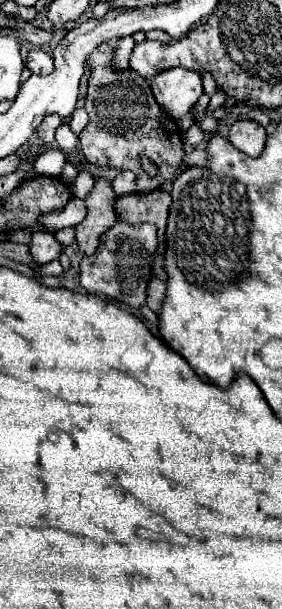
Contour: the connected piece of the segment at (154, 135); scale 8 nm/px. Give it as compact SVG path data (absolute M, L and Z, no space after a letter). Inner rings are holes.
M100 43L96 47L96 51L92 51L92 55L88 55L88 65L90 65L90 79L88 79L88 97L86 97L86 111L90 117L90 123L84 127L82 137L80 137L80 145L82 145L82 153L86 157L88 163L98 165L102 169L128 169L132 173L136 173L136 191L140 193L148 193L152 189L157 189L164 183L174 179L180 171L182 171L182 139L180 135L172 135L172 139L168 137L168 133L162 129L162 121L170 121L164 119L162 109L158 107L152 91L150 91L150 83L136 75L132 69L126 71L114 71L110 61L114 57L114 51L108 47L108 43ZM140 155L148 155L160 169L160 175L150 179L142 167L140 167Z

